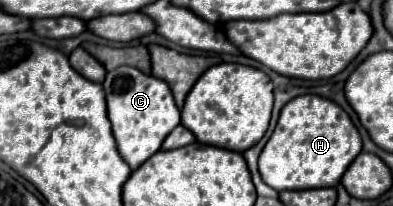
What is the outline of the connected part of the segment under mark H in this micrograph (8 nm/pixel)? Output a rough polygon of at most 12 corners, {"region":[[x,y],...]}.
{"region":[[290,100],[258,166],[274,190],[334,188],[362,152],[350,116]]}

